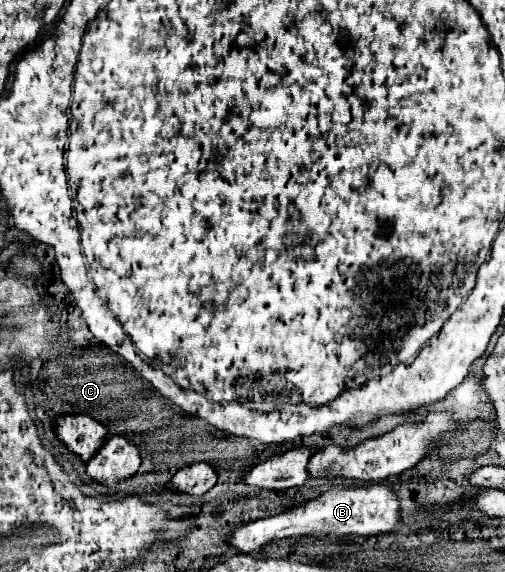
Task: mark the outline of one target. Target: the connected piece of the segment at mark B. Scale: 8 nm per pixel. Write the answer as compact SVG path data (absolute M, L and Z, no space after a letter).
M363 484L349 490L329 490L317 500L311 500L303 506L295 506L291 510L283 510L275 516L257 518L235 532L225 536L225 542L235 550L249 554L259 550L267 542L291 538L291 536L315 536L315 534L337 534L337 536L375 536L381 532L391 532L399 524L399 500L395 492L385 484Z

